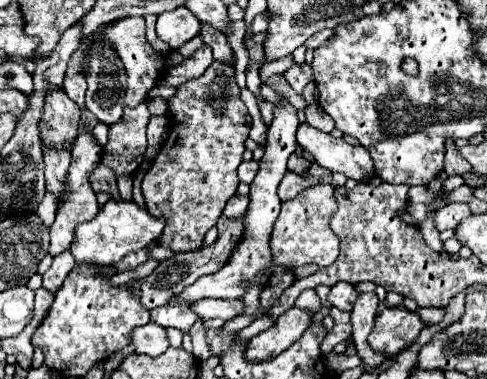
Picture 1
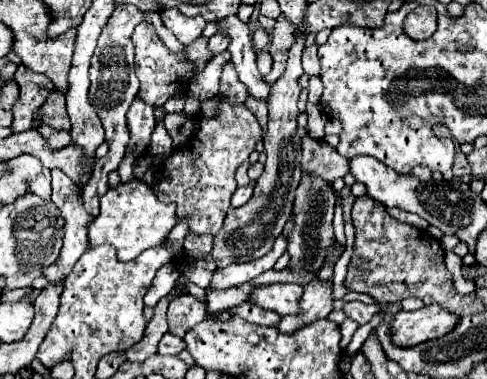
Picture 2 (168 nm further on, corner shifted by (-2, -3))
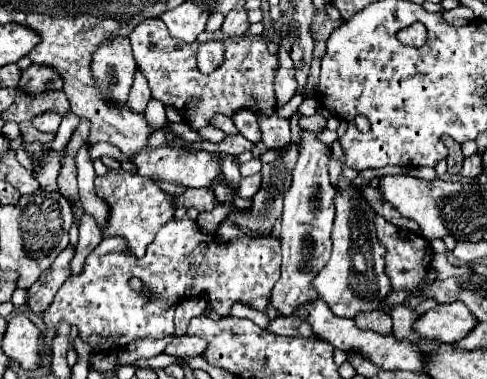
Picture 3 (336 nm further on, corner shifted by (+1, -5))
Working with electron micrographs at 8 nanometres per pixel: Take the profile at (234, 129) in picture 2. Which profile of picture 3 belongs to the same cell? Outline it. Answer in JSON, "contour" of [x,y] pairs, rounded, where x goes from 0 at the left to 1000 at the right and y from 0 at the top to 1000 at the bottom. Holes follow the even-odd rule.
{"contour":[[[380,496],[372,517],[355,528],[355,538],[368,549],[405,549],[409,559],[433,559],[450,533],[441,522],[441,507],[433,496]]]}

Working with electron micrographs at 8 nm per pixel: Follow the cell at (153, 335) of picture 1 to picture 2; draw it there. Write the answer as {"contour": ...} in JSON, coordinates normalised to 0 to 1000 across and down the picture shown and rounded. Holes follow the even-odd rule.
{"contour":[[[349,876],[337,881],[324,908],[324,934],[370,934],[374,923],[382,923],[378,897],[366,887],[353,887]]]}

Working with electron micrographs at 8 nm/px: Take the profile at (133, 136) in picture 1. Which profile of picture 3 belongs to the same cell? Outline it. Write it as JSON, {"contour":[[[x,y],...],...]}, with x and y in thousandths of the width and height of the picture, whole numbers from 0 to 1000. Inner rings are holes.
{"contour":[[[281,185],[281,195],[277,195],[277,216],[273,216],[269,243],[265,243],[261,280],[265,280],[273,296],[281,296],[281,301],[298,301],[298,280],[302,280],[306,264],[310,264],[306,227],[302,227],[298,206],[290,201],[290,190]]]}

